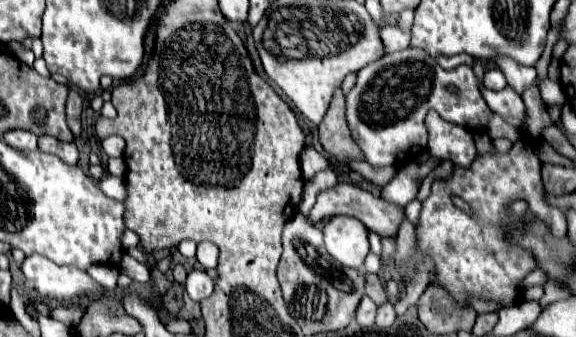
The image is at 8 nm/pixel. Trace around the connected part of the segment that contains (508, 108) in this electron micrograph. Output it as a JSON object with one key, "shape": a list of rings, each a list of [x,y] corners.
{"shape":[[[482,87],[482,95],[484,95],[484,101],[488,103],[488,107],[494,113],[502,115],[516,129],[520,129],[520,125],[524,125],[526,109],[524,109],[522,97],[512,87],[504,87],[502,91],[488,91],[486,87]]]}

